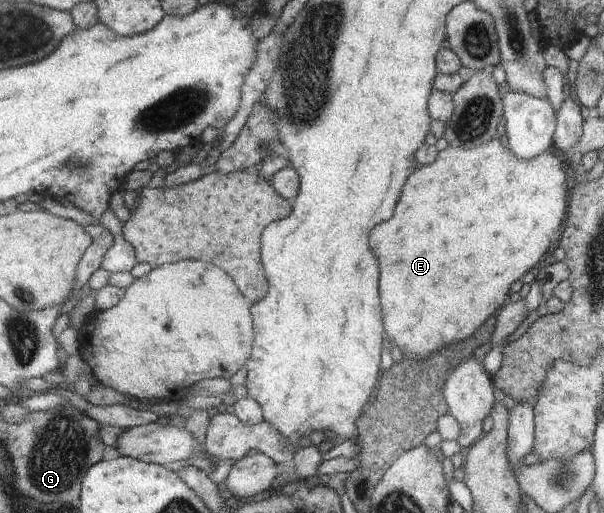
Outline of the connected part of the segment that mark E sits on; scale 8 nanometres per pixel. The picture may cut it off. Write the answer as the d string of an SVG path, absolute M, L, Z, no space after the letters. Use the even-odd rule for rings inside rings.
M492 139L484 146L478 148L456 148L448 145L439 152L438 160L434 164L416 166L414 176L406 182L406 188L402 192L402 200L398 204L398 212L392 220L382 222L378 228L374 228L370 236L370 244L374 252L378 252L378 258L382 260L382 280L380 280L380 292L382 292L382 304L384 304L384 316L386 316L386 332L390 340L394 340L402 352L414 356L414 358L428 358L436 356L444 348L454 343L461 343L469 339L479 329L484 320L494 314L504 298L508 296L508 286L518 280L528 270L534 270L538 264L542 264L546 258L550 258L550 250L559 238L561 227L566 216L566 186L568 177L566 168L556 154L542 152L530 160L516 158L500 140Z

